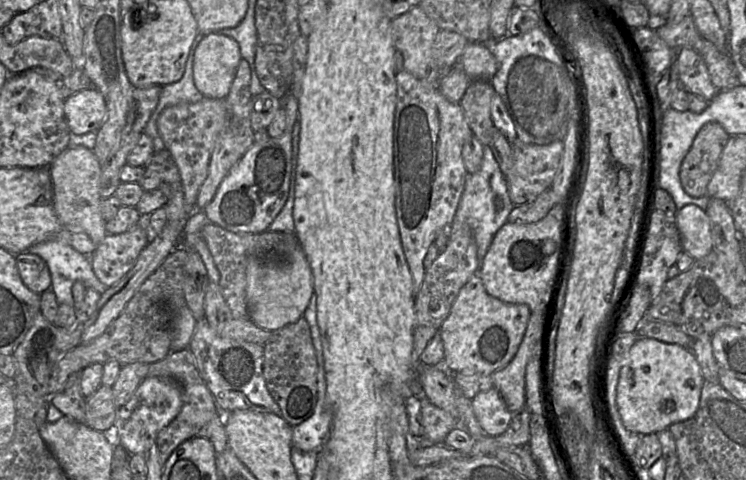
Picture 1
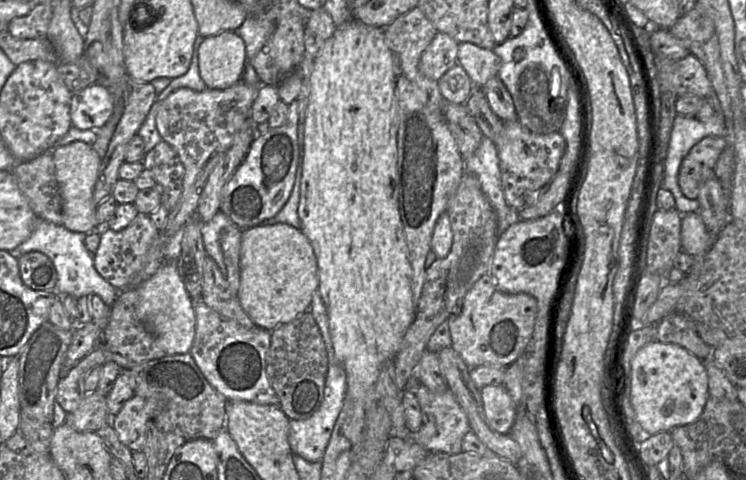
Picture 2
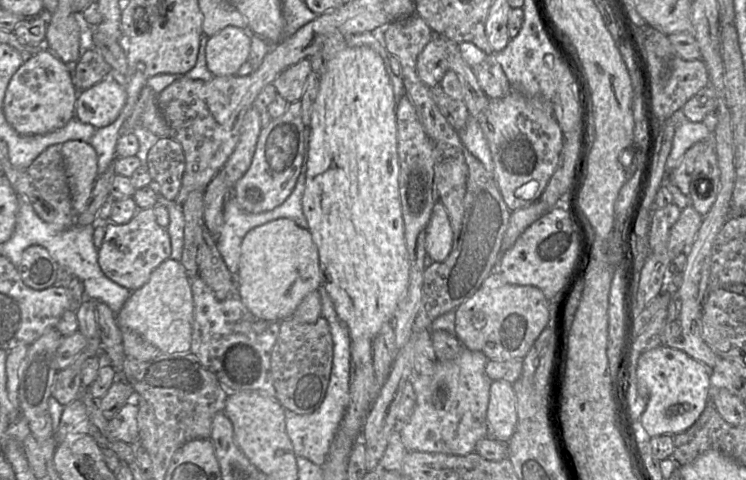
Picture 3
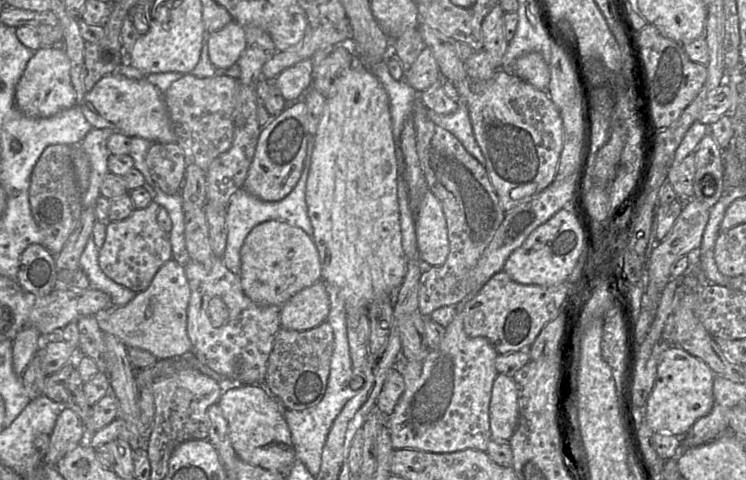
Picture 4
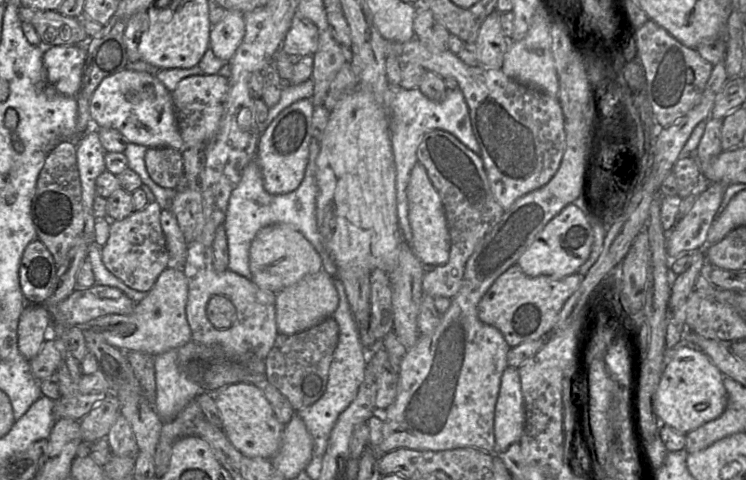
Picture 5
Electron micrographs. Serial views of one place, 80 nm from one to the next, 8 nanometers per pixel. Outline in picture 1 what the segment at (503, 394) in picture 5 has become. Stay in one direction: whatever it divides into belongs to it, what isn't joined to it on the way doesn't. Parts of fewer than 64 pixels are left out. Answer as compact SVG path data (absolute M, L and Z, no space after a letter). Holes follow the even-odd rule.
M497 389L481 391L471 401L475 417L487 435L499 436L507 430L512 413Z

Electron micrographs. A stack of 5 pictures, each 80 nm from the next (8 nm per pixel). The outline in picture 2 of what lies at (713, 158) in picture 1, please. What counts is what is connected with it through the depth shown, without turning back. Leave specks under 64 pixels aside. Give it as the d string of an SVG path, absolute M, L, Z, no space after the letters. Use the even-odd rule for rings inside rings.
M707 136L694 145L684 157L678 173L678 181L683 194L689 199L697 199L701 185L715 176L714 167L728 140L719 136Z

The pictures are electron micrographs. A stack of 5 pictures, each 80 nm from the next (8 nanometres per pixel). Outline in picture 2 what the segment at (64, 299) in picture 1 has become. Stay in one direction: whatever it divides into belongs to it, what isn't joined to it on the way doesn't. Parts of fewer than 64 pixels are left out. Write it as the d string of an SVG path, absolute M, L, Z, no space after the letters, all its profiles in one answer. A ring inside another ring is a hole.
M36 217L30 237L8 252L16 259L31 251L42 252L52 260L57 271L57 282L54 291L59 296L70 295L78 299L84 295L98 295L111 308L120 291L106 281L96 270L94 255L88 251L84 244L85 237L85 233L73 232L62 224L52 223Z

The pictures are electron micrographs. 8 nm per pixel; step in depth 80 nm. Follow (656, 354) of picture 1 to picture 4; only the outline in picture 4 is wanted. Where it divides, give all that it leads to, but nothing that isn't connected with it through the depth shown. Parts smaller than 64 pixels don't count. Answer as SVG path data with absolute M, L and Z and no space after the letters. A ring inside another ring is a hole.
M670 346L661 356L656 380L646 403L648 426L655 433L683 437L699 418L711 411L714 377L713 371L703 361L678 346Z

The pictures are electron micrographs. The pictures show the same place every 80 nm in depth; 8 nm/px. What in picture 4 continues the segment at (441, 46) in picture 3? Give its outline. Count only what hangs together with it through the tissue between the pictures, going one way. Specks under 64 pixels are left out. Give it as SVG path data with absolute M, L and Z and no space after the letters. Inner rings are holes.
M429 47L422 50L404 75L404 80L418 93L427 90L441 79L439 66Z

